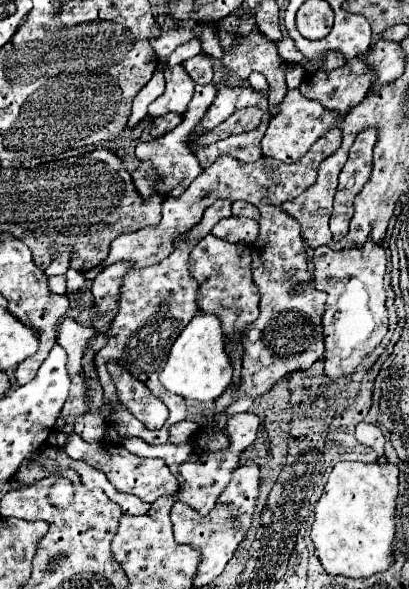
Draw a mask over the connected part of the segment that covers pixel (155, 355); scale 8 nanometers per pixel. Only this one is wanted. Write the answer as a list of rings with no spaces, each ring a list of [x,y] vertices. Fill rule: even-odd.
[[[218,199],[214,201],[206,211],[204,211],[204,217],[198,225],[194,225],[186,237],[182,239],[176,239],[174,243],[174,251],[164,257],[160,263],[152,265],[152,267],[146,267],[146,269],[130,269],[124,277],[122,277],[122,287],[120,287],[120,299],[118,299],[118,313],[110,325],[110,329],[106,331],[106,347],[102,347],[98,353],[96,353],[96,369],[98,369],[98,377],[100,377],[100,383],[104,387],[104,395],[110,399],[110,401],[116,401],[114,397],[114,383],[110,381],[110,375],[106,371],[106,363],[110,359],[120,359],[120,365],[138,381],[142,381],[150,391],[154,391],[154,395],[158,399],[162,399],[162,403],[170,409],[170,417],[168,421],[164,423],[164,427],[160,431],[150,431],[146,429],[140,421],[136,421],[130,413],[126,411],[120,411],[120,407],[116,409],[116,419],[114,419],[114,427],[116,431],[124,437],[140,437],[144,439],[146,443],[150,445],[162,445],[168,441],[168,429],[170,425],[178,423],[178,421],[184,421],[186,419],[186,403],[180,395],[174,395],[170,393],[168,389],[162,387],[158,375],[166,363],[166,357],[168,357],[168,351],[172,347],[172,343],[176,341],[176,337],[182,333],[182,329],[192,321],[192,317],[198,315],[198,303],[196,303],[196,297],[198,297],[198,287],[196,287],[196,281],[190,277],[188,273],[188,257],[190,257],[190,251],[192,247],[204,239],[210,229],[214,227],[216,221],[232,215],[230,213],[230,199]],[[114,345],[120,345],[120,357],[114,355]]]

